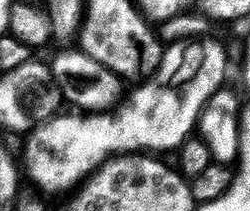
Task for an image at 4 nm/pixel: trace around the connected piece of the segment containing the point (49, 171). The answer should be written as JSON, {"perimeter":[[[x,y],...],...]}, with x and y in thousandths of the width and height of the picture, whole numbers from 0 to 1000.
{"perimeter":[[[768,185],[672,209],[652,237],[644,318],[608,365],[552,408],[540,445],[512,455],[456,521],[424,536],[300,545],[316,555],[252,555],[224,545],[200,573],[176,573],[104,654],[108,692],[92,706],[84,782],[124,834],[120,872],[176,924],[244,915],[260,896],[288,900],[328,872],[432,744],[456,735],[668,735],[680,716],[712,716],[748,654],[784,626],[796,550],[812,512],[852,469],[852,450],[912,398],[908,251],[876,194],[848,185]]]}

